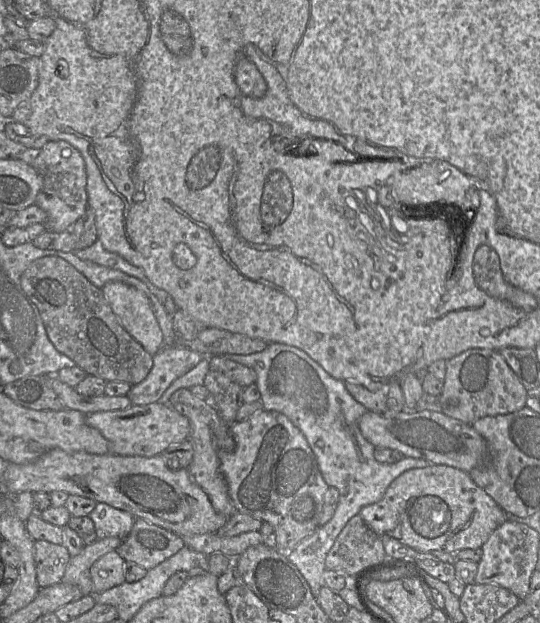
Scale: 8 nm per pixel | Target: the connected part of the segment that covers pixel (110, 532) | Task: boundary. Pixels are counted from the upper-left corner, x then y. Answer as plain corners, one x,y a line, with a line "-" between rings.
100,502
96,503
88,517
94,523
97,539
117,537
123,540
132,529
136,519
129,512

